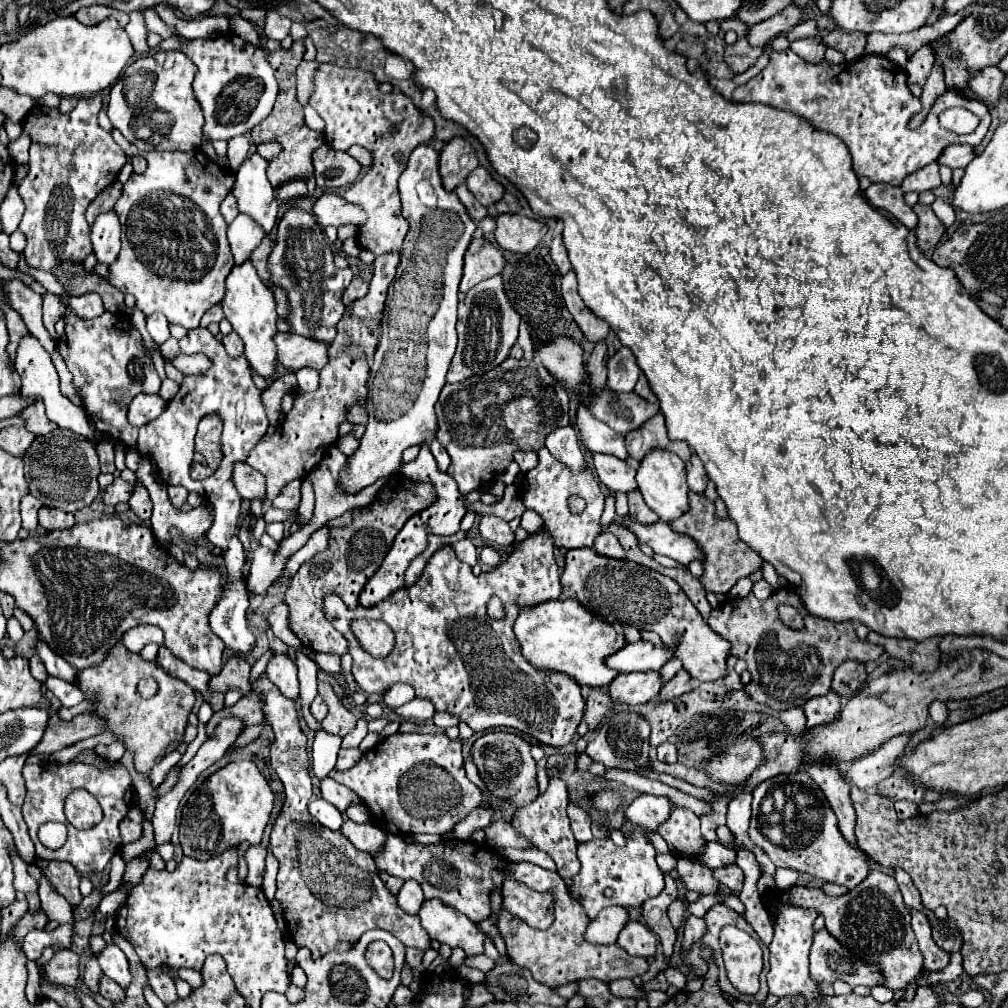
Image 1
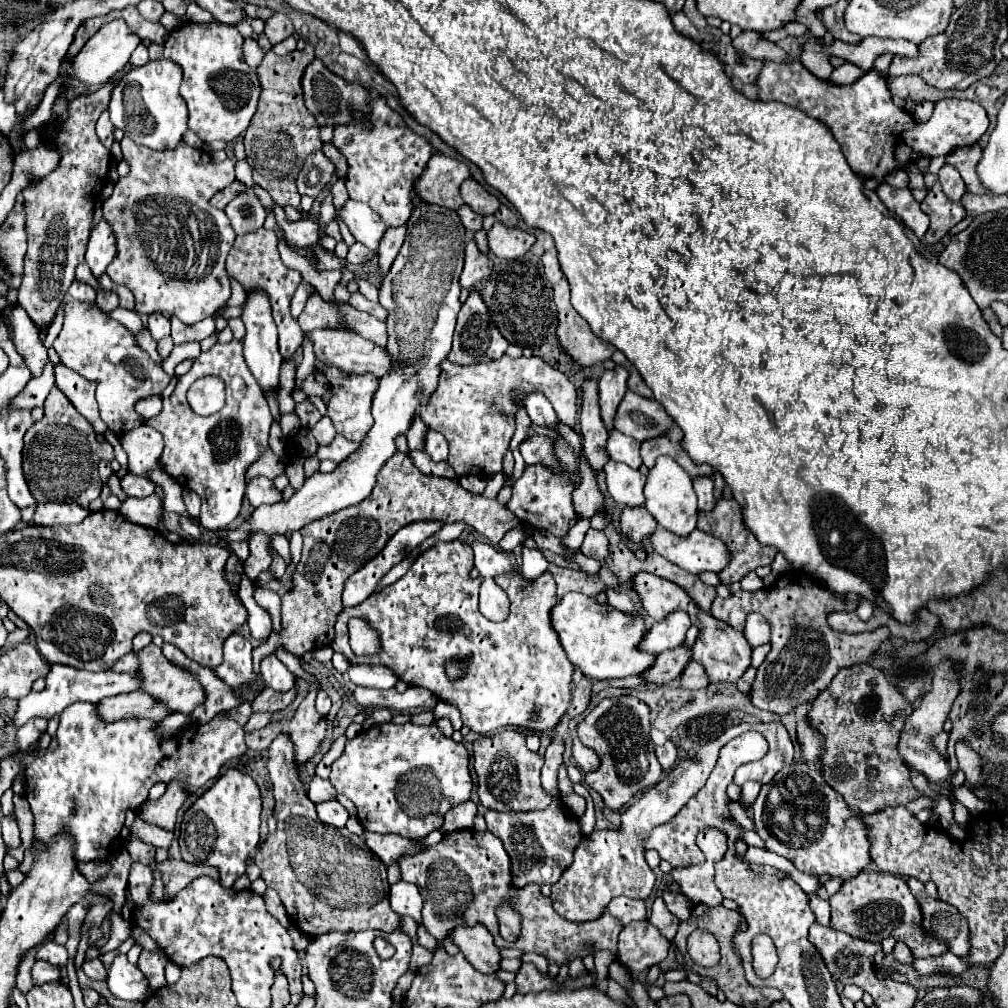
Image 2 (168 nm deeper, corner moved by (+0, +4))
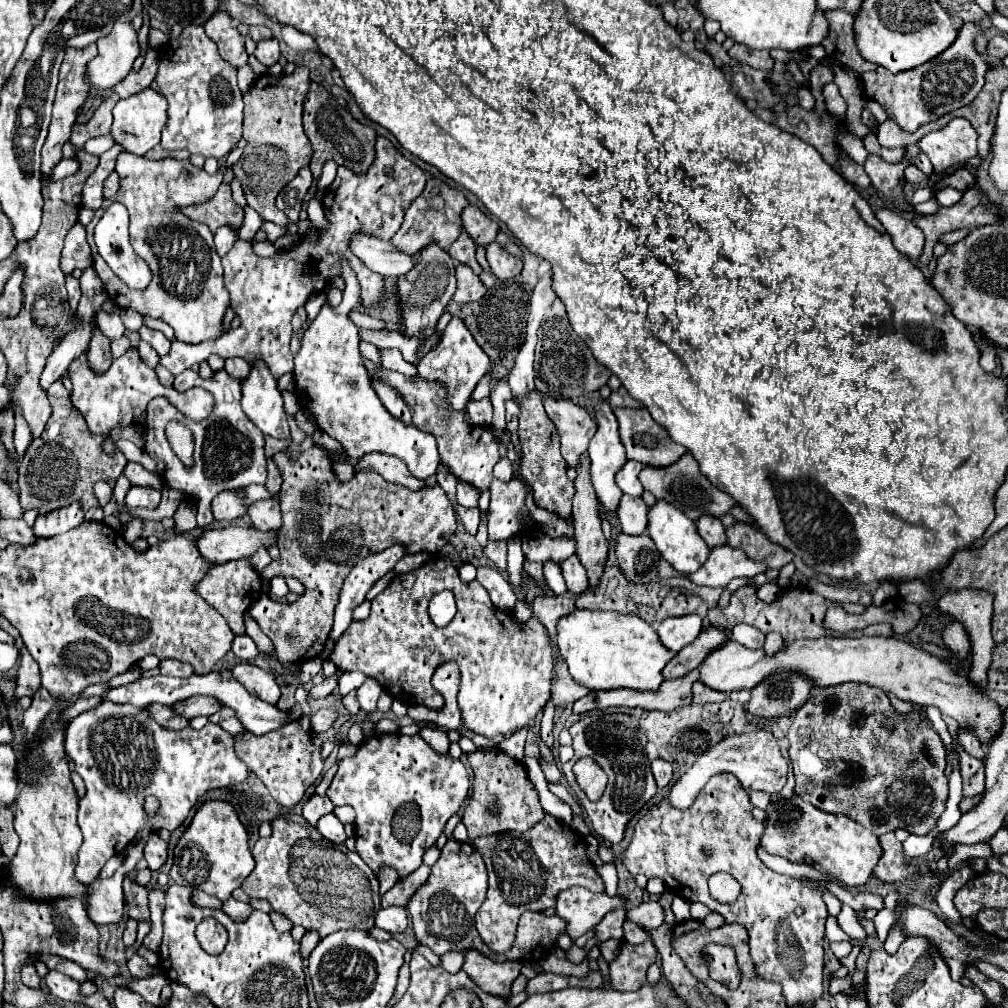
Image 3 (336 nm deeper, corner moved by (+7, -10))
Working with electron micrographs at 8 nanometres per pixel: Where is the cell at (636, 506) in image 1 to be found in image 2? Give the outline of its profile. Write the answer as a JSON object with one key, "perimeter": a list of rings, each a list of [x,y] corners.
{"perimeter":[[[625,506],[621,512],[621,522],[619,522],[619,532],[627,536],[629,542],[641,544],[647,540],[657,528],[657,522],[647,514],[645,508],[629,508]]]}

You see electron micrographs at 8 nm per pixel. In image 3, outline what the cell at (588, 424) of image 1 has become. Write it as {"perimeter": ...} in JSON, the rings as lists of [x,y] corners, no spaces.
{"perimeter":[[[626,460],[626,464],[620,468],[620,472],[616,472],[616,484],[624,494],[630,496],[640,496],[642,494],[642,484],[638,480],[638,472],[644,468],[644,464],[636,462],[636,460]]]}

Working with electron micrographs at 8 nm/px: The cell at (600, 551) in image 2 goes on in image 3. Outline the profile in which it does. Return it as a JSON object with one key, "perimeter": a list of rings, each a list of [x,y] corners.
{"perimeter":[[[572,554],[560,566],[562,566],[562,574],[564,574],[564,580],[566,580],[568,590],[574,592],[574,594],[584,592],[586,590],[586,584],[588,584],[588,576],[584,572],[584,566],[580,564],[580,558],[576,554]]]}

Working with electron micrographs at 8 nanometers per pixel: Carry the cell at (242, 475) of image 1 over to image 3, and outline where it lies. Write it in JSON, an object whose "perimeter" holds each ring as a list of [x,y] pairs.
{"perimeter":[[[276,498],[258,500],[256,504],[250,504],[248,516],[250,516],[252,526],[258,530],[278,530],[282,524],[280,504]]]}

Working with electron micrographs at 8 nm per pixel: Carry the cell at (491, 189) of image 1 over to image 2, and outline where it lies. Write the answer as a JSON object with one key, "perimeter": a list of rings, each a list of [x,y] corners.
{"perimeter":[[[473,178],[465,180],[461,186],[461,198],[463,202],[477,214],[481,216],[489,216],[495,214],[499,210],[499,200],[495,196],[491,196],[481,184],[477,184]]]}

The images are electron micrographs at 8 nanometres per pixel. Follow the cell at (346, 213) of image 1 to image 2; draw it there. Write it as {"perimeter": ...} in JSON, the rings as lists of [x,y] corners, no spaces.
{"perimeter":[[[349,200],[343,210],[339,212],[339,218],[349,226],[351,234],[355,236],[357,242],[365,244],[369,250],[377,252],[377,246],[385,234],[385,224],[379,218],[379,214],[375,214],[367,204],[363,202],[355,202]]]}

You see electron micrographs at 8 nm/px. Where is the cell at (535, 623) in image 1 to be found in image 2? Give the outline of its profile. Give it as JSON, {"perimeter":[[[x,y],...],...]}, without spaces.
{"perimeter":[[[569,592],[551,610],[551,618],[567,658],[591,680],[627,678],[633,674],[643,674],[655,664],[657,654],[639,650],[639,644],[649,630],[645,614],[625,614],[607,604],[599,604],[585,594]]]}

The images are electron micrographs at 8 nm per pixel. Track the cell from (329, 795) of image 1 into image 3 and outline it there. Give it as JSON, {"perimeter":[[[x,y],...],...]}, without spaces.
{"perimeter":[[[312,794],[306,802],[304,802],[304,808],[302,808],[302,816],[314,826],[318,822],[320,816],[324,814],[330,814],[334,810],[334,804],[330,802],[328,796],[320,796],[320,794]]]}

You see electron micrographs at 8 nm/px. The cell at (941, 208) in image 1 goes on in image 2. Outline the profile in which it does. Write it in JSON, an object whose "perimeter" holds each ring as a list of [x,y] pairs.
{"perimeter":[[[945,164],[945,166],[937,172],[937,176],[939,176],[939,182],[941,182],[943,192],[947,194],[947,198],[951,198],[953,202],[959,202],[961,196],[965,194],[965,182],[963,182],[963,178],[959,176],[959,172],[957,172],[951,164]]]}

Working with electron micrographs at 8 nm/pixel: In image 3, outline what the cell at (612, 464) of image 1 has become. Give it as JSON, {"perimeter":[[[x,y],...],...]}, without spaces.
{"perimeter":[[[622,494],[620,508],[616,510],[622,532],[626,532],[626,534],[642,534],[646,530],[646,510],[648,510],[648,506],[640,498]]]}

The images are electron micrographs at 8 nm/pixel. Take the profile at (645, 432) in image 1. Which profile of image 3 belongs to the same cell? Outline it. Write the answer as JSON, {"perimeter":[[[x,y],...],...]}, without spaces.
{"perimeter":[[[688,452],[678,462],[670,464],[670,466],[664,466],[664,468],[644,466],[642,472],[640,472],[640,482],[642,482],[644,490],[652,492],[656,498],[662,498],[662,500],[670,502],[672,506],[682,510],[690,520],[696,520],[700,514],[712,514],[712,516],[720,518],[722,514],[728,514],[730,508],[734,506],[734,500],[726,492],[722,492],[716,486],[712,486],[706,480],[706,476],[700,474],[696,460]]]}

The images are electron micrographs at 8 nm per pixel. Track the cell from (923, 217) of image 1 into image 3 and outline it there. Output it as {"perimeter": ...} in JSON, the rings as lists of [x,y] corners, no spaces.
{"perimeter":[[[970,188],[964,192],[962,200],[950,208],[938,208],[932,216],[912,216],[912,222],[924,232],[926,244],[920,256],[922,264],[928,264],[932,258],[932,248],[942,234],[948,234],[958,228],[976,228],[982,224],[992,224],[998,220],[998,212],[980,204],[976,190]]]}

